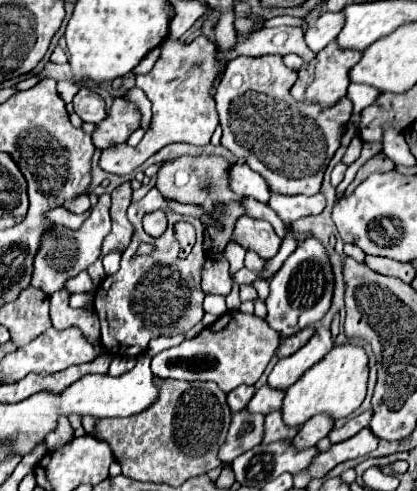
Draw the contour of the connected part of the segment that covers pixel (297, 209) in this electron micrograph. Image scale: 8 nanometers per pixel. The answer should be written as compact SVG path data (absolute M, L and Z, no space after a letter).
M277 193L271 195L269 207L289 225L295 219L307 217L307 215L317 215L325 207L325 197L321 193L317 195L295 195L295 197L279 197Z

